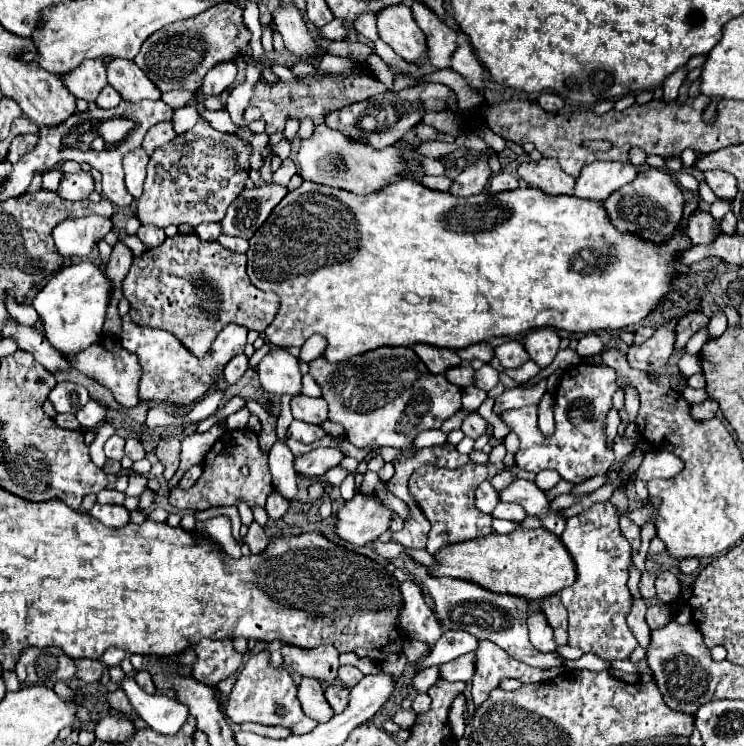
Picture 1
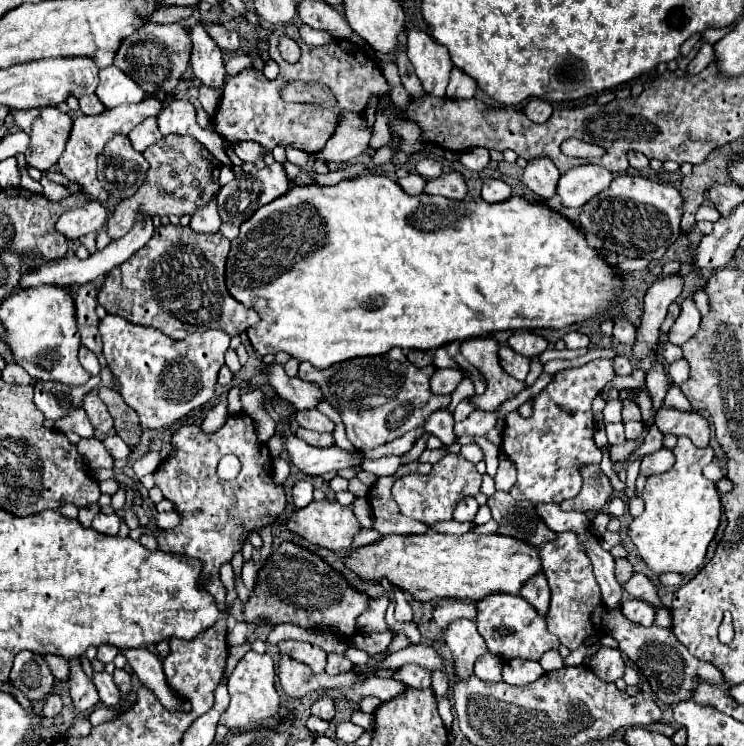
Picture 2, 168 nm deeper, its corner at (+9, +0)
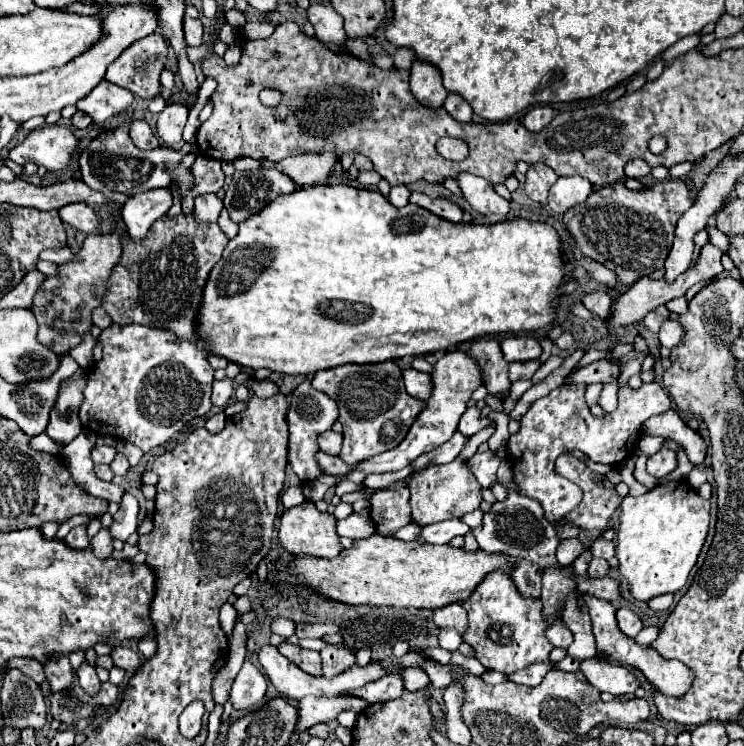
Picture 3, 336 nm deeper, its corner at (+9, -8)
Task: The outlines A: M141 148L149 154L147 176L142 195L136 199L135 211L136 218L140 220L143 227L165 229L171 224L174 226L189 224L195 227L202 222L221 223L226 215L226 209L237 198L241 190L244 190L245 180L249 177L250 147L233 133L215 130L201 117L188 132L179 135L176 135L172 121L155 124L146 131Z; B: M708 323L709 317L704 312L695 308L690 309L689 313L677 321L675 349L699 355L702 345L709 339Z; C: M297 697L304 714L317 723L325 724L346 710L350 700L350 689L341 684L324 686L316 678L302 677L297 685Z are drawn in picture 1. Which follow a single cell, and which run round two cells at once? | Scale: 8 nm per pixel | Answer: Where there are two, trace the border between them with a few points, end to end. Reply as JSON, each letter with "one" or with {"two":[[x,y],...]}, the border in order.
{"A":{"two":[[177,136],[160,145],[149,155]]},"B":{"two":[[707,323],[687,340],[684,347],[685,350]]},"C":{"two":[[324,686],[323,695],[334,715]]}}

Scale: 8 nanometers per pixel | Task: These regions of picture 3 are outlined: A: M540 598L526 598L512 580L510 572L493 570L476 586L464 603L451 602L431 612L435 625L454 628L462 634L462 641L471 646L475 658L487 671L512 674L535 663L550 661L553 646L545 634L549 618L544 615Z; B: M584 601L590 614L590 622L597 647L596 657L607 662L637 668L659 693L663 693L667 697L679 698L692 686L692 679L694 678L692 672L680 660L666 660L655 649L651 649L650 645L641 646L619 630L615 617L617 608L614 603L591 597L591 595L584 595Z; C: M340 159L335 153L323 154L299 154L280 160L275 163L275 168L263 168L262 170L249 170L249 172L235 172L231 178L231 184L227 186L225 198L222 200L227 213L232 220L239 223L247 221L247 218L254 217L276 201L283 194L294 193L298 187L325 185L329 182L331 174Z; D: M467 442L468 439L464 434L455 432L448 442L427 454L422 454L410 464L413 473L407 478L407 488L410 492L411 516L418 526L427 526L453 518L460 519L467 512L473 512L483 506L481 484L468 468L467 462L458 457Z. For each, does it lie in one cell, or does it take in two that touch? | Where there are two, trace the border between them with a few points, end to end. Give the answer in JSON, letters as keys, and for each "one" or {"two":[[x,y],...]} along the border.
{"A":{"two":[[462,603],[461,605],[466,611],[467,619],[466,628],[462,634]]},"B":"one","C":{"two":[[275,168],[282,171],[298,186]]},"D":{"two":[[458,457],[454,457],[446,463],[422,467],[413,473]]}}

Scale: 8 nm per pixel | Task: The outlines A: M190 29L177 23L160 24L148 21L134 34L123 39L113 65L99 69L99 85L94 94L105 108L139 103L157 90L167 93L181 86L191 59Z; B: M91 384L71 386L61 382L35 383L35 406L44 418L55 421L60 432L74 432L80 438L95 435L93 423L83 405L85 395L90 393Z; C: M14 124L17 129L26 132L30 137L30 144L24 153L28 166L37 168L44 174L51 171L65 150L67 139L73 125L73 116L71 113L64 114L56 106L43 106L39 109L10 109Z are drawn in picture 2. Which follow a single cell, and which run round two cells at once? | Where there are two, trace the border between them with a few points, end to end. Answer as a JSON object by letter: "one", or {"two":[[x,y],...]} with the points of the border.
{"A":{"two":[[113,65],[116,65],[148,94]]},"B":{"two":[[82,404],[68,414],[55,421]]},"C":"one"}

